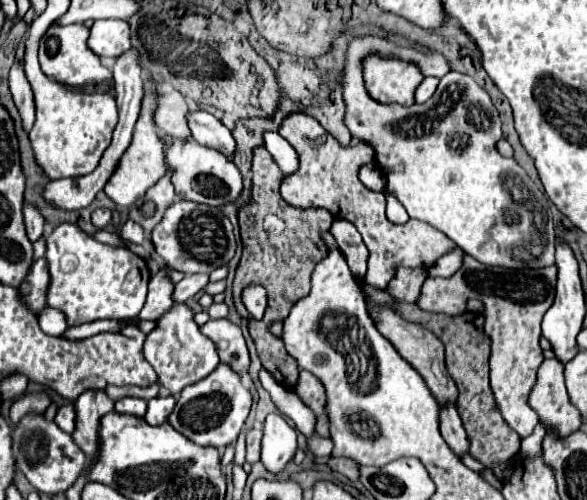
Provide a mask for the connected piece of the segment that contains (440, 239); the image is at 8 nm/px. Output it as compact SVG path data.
M302 112L292 114L282 122L280 136L290 142L290 146L298 152L300 158L298 172L288 176L282 184L282 198L296 208L326 208L334 214L334 218L338 212L340 218L358 226L358 232L362 234L372 260L382 260L392 266L430 268L436 258L456 248L456 244L446 238L446 234L420 220L410 218L406 224L400 224L406 226L404 234L404 230L396 228L396 224L386 218L384 194L368 190L358 178L360 168L374 162L375 152L368 144L360 142L356 146L342 146L314 118Z

